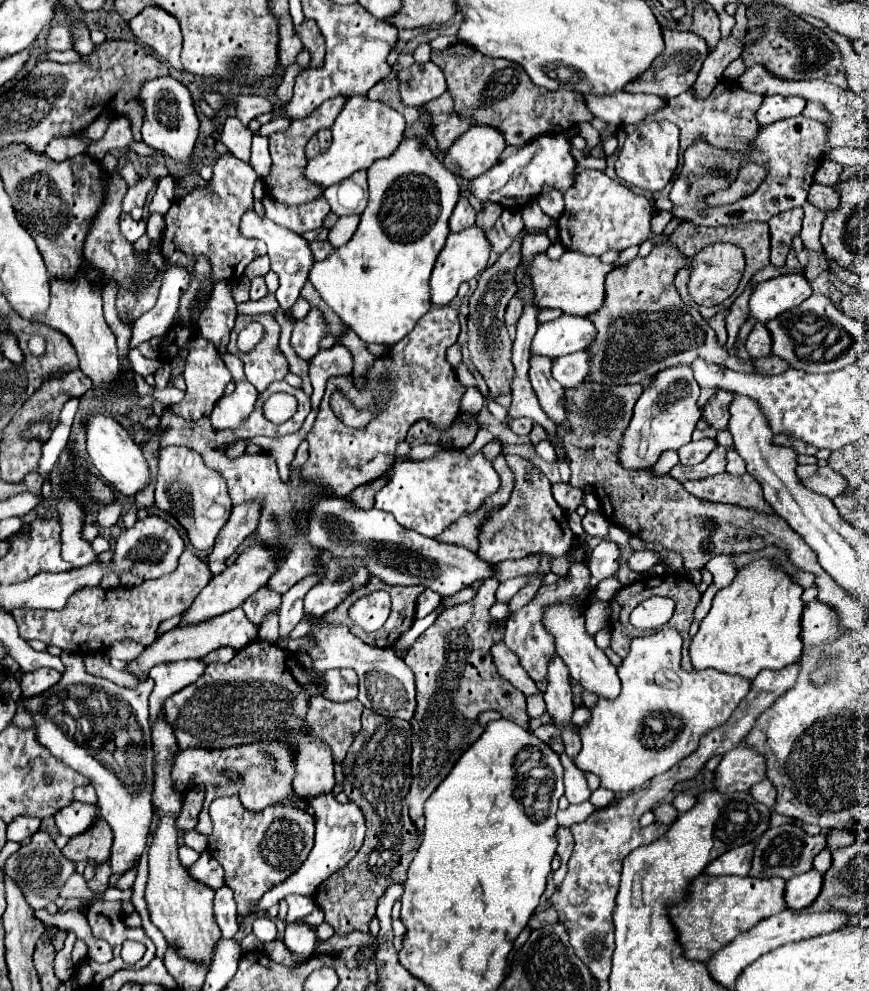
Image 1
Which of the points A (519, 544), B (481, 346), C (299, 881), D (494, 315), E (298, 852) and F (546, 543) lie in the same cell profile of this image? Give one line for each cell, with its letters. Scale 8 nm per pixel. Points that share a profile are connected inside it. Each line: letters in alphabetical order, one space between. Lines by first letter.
A F
B D
C
E

